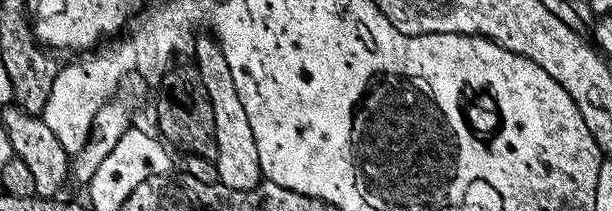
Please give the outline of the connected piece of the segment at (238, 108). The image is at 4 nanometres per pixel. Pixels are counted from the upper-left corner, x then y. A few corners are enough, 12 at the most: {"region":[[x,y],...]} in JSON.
{"region":[[213,36],[194,61],[216,115],[219,182],[236,191],[264,180],[260,138]]}

